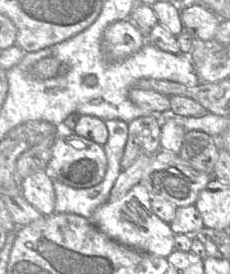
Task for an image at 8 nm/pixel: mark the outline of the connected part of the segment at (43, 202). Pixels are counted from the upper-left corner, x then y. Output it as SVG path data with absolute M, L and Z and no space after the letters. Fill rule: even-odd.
M45 171L33 173L20 183L23 197L42 215L55 213L56 194L51 178Z

